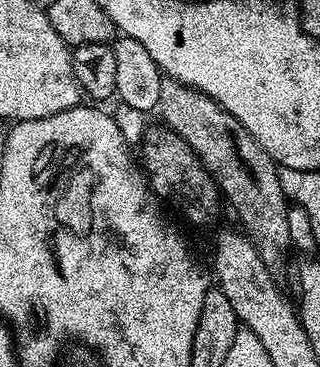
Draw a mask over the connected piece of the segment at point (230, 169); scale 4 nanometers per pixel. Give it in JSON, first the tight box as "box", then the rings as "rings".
{"box":[157,79,290,273],"rings":[[[163,79],[157,111],[162,112],[161,123],[184,138],[184,142],[188,142],[198,155],[200,162],[209,170],[210,177],[216,181],[225,203],[227,200],[238,211],[241,231],[254,243],[258,257],[267,270],[281,273],[287,249],[290,248],[290,235],[289,205],[280,182],[279,165],[254,141],[252,134],[236,122],[232,114],[225,112],[210,96],[178,80]]]}

